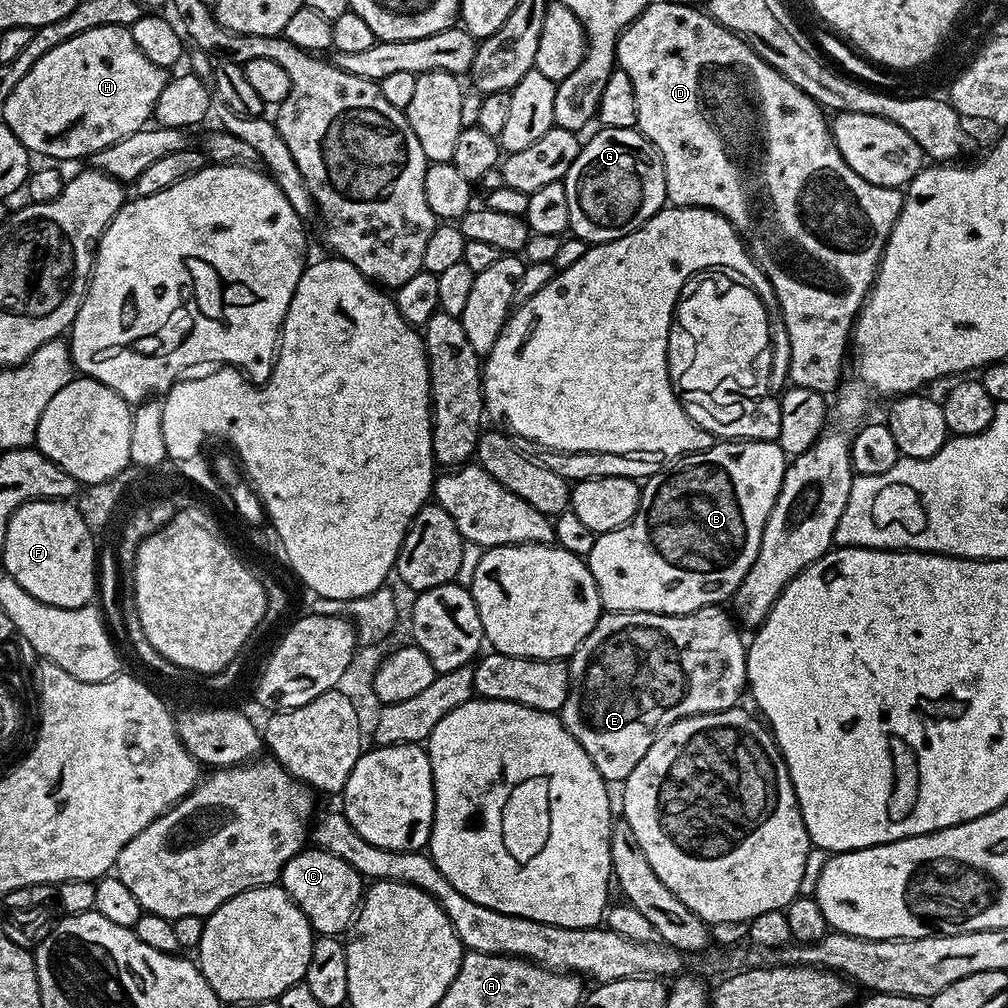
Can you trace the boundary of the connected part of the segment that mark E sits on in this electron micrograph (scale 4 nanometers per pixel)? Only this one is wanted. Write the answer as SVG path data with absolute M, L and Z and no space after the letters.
M708 604L704 608L681 616L667 616L661 612L604 612L594 626L594 630L590 630L590 634L586 634L586 638L578 646L578 650L574 650L574 654L567 661L568 673L570 674L570 690L558 715L564 721L566 730L570 730L570 734L580 743L582 750L586 750L590 762L594 762L594 766L600 771L605 781L613 782L612 780L617 780L617 782L623 782L627 780L630 770L634 770L634 766L638 766L638 762L642 762L646 750L650 750L650 746L656 741L660 732L666 730L674 722L678 722L687 716L730 710L741 703L740 695L743 692L745 695L748 682L748 650L746 640L740 637L741 629L738 627L737 621L729 613L728 617L723 612L724 610L719 604Z

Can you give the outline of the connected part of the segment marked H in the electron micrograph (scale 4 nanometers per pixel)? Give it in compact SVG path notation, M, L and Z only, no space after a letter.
M102 26L86 30L62 42L62 46L54 46L54 50L42 54L42 58L30 66L30 74L26 74L26 78L14 86L10 98L6 98L2 120L28 147L29 153L49 156L52 162L80 160L83 156L90 158L95 152L134 134L153 119L158 94L162 94L165 85L165 81L156 80L156 76L158 69L154 62L137 50L129 29Z

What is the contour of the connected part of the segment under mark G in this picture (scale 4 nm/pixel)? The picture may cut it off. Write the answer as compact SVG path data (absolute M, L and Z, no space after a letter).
M606 128L585 139L574 166L563 178L570 206L571 235L589 246L605 244L638 230L665 207L666 178L656 148L636 128Z

